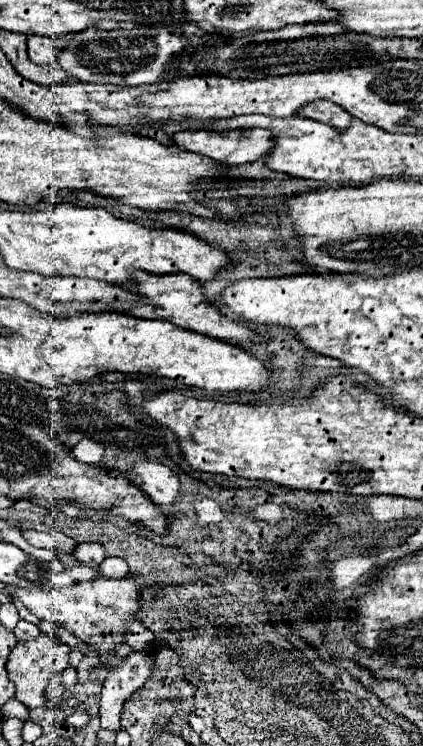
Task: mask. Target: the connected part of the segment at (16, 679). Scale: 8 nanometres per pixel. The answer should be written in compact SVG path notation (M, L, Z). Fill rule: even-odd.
M40 632L40 636L34 640L16 644L16 648L10 652L6 660L6 670L10 680L16 686L16 698L26 708L38 708L44 704L44 692L46 692L48 680L52 678L52 674L68 668L68 654L70 654L68 644L60 642L56 636L50 636L46 632Z

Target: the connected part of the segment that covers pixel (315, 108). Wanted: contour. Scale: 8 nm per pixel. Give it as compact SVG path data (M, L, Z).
M316 100L316 104L306 104L304 108L300 108L298 114L302 118L310 118L310 120L328 124L340 132L348 130L350 120L352 120L352 116L344 108L340 108L328 100Z

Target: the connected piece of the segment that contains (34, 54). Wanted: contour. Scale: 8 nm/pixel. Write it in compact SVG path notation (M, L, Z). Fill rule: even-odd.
M30 36L28 38L28 56L34 64L48 66L58 60L60 52L70 44L70 38L48 38L48 36Z

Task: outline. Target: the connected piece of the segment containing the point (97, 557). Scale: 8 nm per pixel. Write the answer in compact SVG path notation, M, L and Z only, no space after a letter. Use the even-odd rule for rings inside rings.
M86 542L86 544L78 544L76 550L74 550L74 556L76 560L80 560L82 564L94 564L94 566L100 566L106 558L106 552L100 544L94 544L94 542Z

